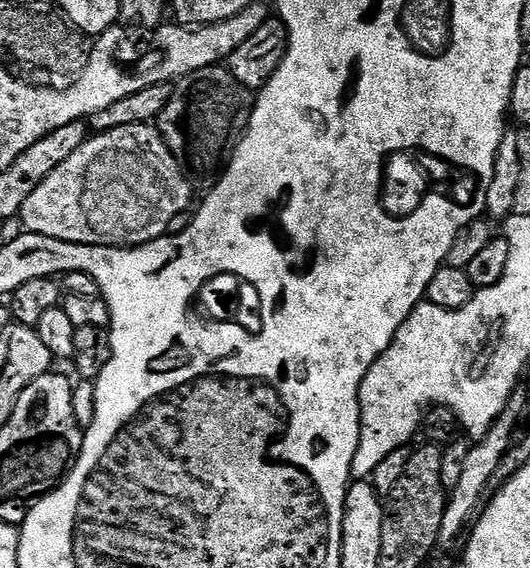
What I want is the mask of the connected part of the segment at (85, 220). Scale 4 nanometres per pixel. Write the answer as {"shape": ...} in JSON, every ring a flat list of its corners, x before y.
{"shape":[[154,124,134,125,133,127,117,127,108,133,95,133,88,136,81,147,77,147,77,151,73,151,73,155,69,155,69,159,65,159,65,163,61,163,61,167,57,167,57,171,53,171,46,177,37,187,37,191,33,191,33,195,29,195,29,199,25,199,23,211,21,214,22,228,28,233,36,233,37,235,49,235,53,239,65,239,69,243,81,243,82,245,118,245,120,247,130,247,133,245,144,245,150,241,166,234,166,227,172,218,181,215,182,212,190,210,191,205,191,185,188,174,185,172,179,160,175,157,168,156,167,169,147,150,147,145,163,145,163,137,159,134,158,128]]}

